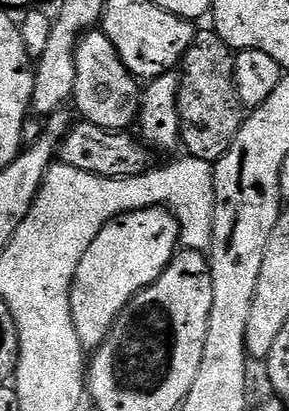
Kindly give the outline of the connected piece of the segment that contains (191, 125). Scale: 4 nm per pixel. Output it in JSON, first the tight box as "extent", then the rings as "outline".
{"extent":[178,30,246,164],"outline":[[[197,30],[190,49],[184,55],[182,70],[179,72],[180,88],[178,89],[178,117],[180,118],[180,141],[191,158],[201,159],[215,164],[230,149],[234,137],[238,137],[238,129],[246,118],[246,109],[240,104],[240,98],[234,85],[234,61],[236,56],[232,48],[218,37],[215,30]]]}

